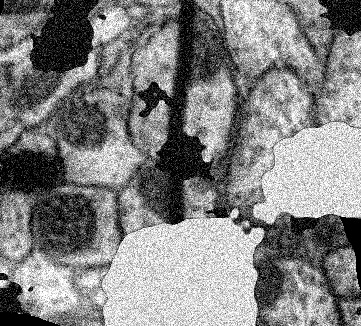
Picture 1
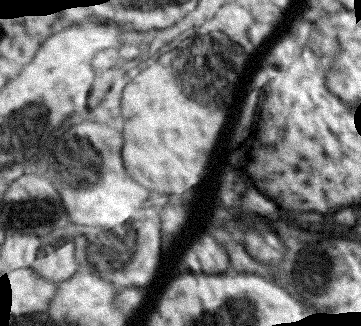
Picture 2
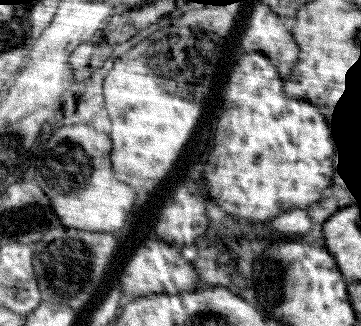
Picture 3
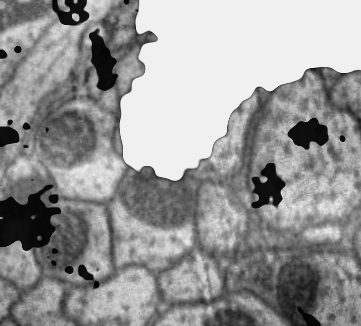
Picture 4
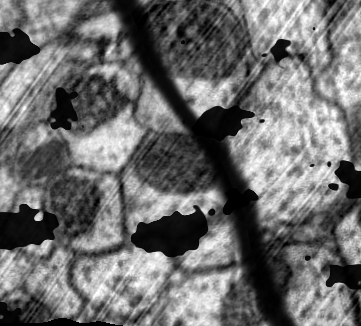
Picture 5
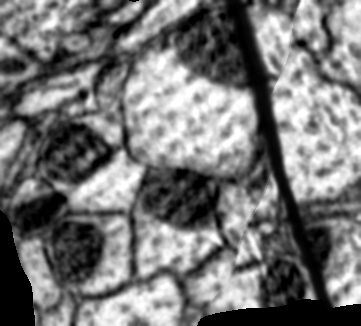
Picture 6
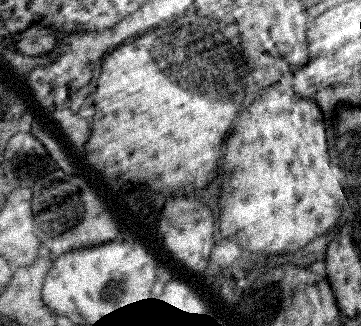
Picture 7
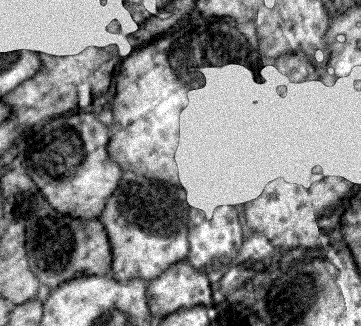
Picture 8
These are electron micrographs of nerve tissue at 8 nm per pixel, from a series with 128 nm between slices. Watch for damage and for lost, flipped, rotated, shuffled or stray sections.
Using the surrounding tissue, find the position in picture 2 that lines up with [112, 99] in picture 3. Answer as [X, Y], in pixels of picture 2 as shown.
[128, 100]

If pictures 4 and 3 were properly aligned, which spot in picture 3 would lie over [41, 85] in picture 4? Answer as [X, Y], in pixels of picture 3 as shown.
[30, 111]

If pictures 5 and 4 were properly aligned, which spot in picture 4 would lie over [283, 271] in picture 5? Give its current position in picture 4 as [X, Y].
[309, 276]

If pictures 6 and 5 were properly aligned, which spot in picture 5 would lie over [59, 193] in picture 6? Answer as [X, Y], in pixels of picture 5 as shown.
[62, 143]

